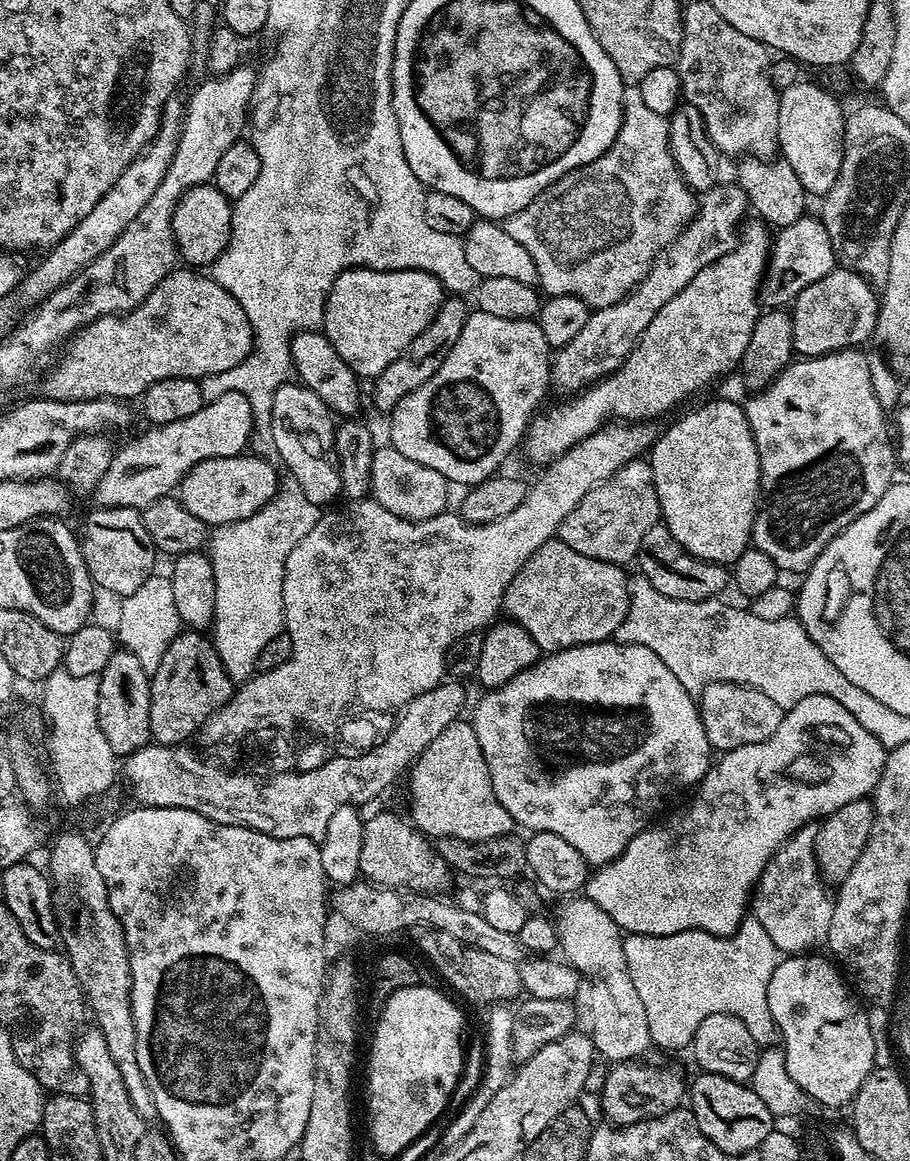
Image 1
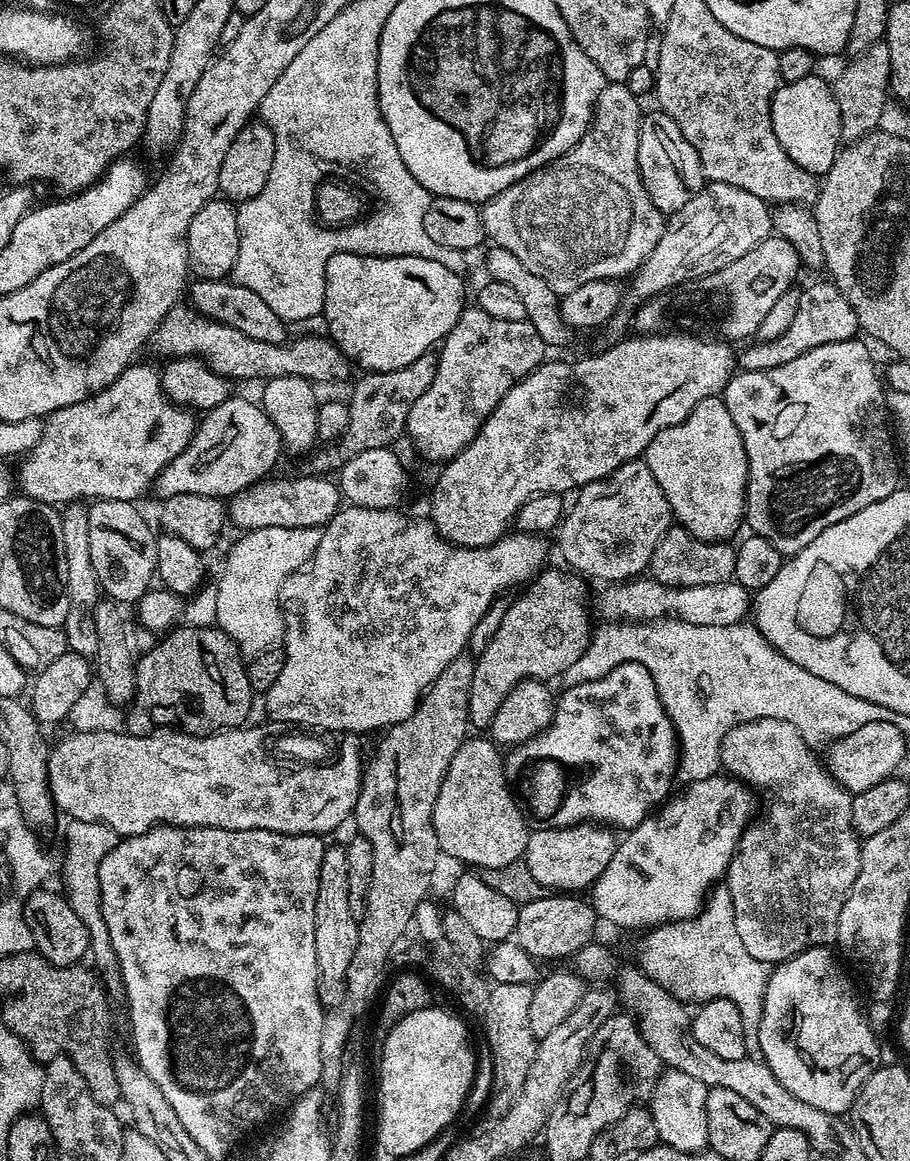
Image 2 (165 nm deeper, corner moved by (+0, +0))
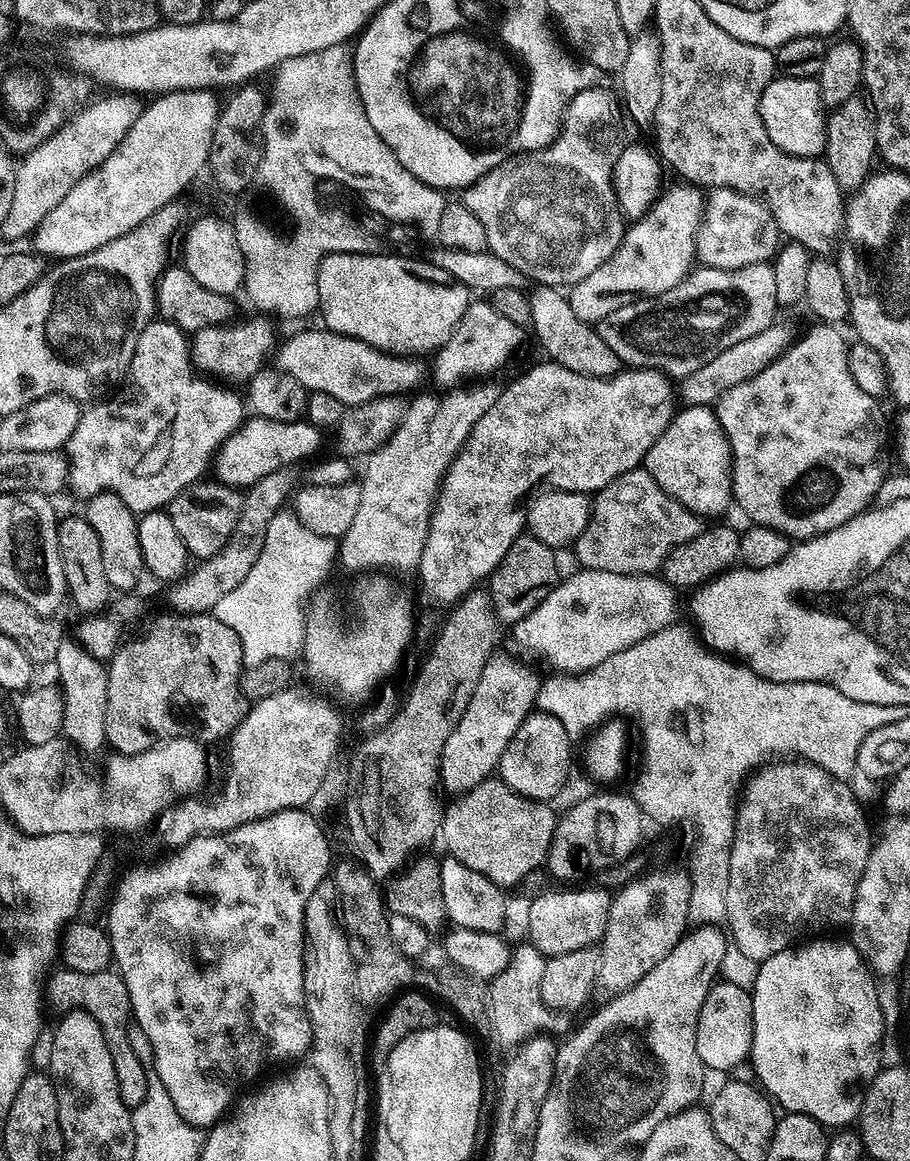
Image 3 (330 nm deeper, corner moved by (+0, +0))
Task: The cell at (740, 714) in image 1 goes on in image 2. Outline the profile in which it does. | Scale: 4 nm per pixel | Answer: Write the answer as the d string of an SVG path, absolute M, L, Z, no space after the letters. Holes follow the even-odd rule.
M778 718L736 724L720 743L721 769L749 786L765 788L772 795L768 809L761 811L745 828L726 873L738 938L742 938L742 946L746 946L752 957L770 966L797 956L807 948L836 944L838 914L842 914L842 906L860 869L862 840L852 829L853 793L846 791L825 765L816 761L812 752L800 731Z

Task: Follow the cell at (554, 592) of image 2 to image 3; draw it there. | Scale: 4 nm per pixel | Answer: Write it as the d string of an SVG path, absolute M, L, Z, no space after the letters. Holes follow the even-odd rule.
M493 655L482 670L482 678L478 678L478 686L474 686L474 694L470 694L470 703L462 718L458 718L458 726L450 730L450 738L446 738L446 746L442 746L440 755L440 784L448 792L465 794L489 779L499 769L500 759L518 726L533 711L536 695L541 683L528 672L523 672L516 664Z

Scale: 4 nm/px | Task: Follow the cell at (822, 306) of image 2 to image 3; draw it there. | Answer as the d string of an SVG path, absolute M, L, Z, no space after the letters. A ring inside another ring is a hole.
M773 322L762 330L762 334L754 334L751 338L746 338L743 342L736 342L734 346L726 346L722 354L714 354L706 366L701 366L699 370L694 370L694 374L686 374L678 380L678 400L684 406L712 406L717 400L726 394L726 390L734 390L734 386L754 378L754 374L762 374L766 366L774 361L788 348L793 341L794 335L781 322Z

